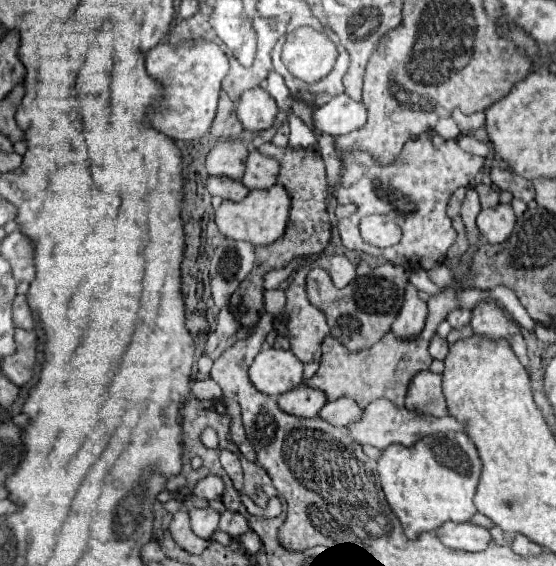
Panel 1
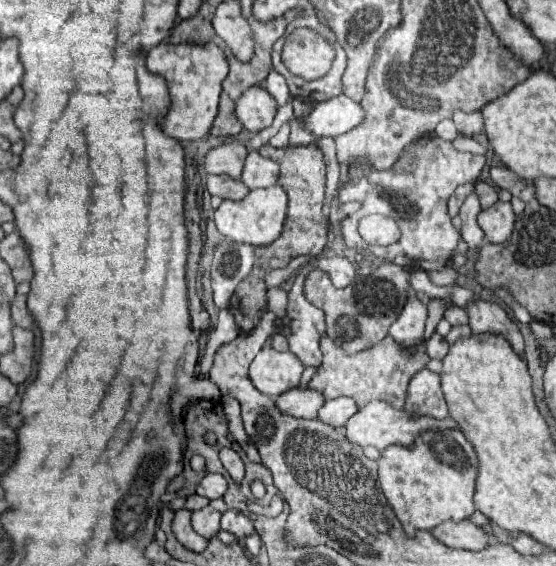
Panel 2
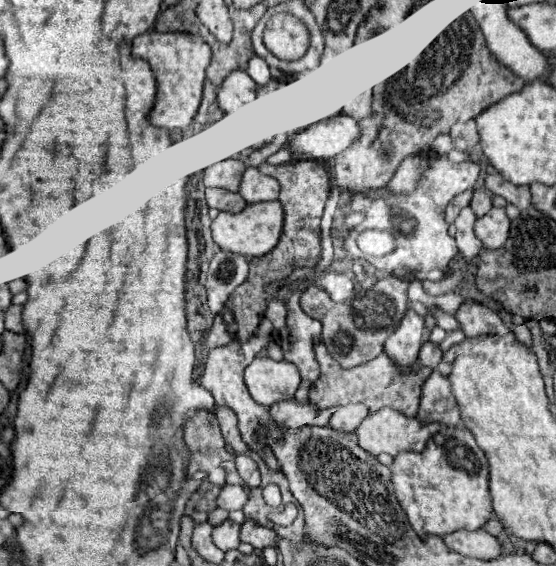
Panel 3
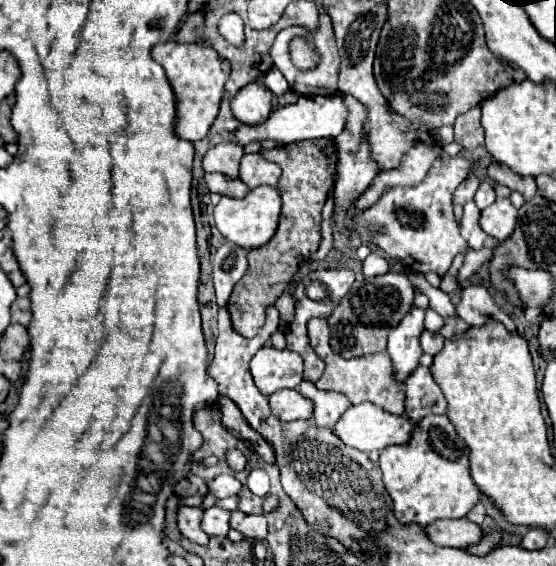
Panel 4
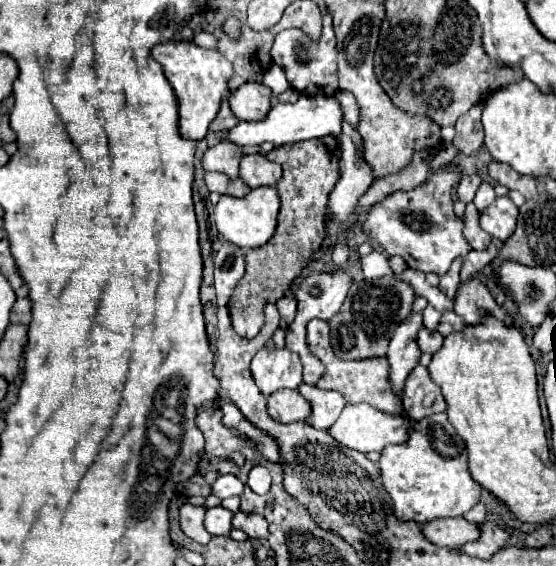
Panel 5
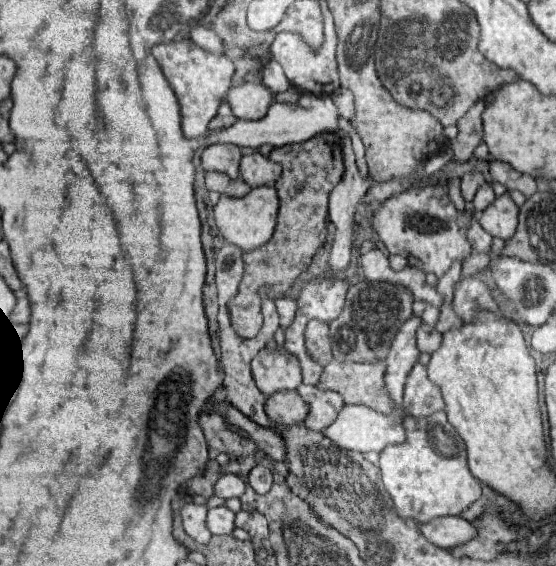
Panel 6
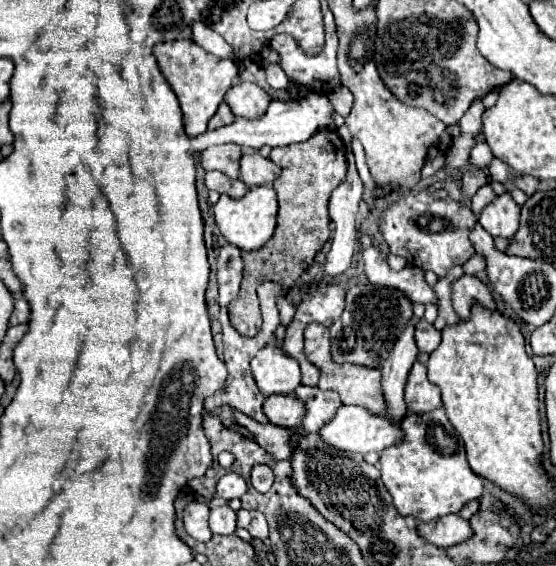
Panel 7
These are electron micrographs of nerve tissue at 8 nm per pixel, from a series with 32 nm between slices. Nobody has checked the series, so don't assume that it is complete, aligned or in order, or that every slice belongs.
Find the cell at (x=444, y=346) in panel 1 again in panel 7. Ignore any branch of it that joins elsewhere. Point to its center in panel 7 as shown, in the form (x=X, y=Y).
(x=428, y=337)

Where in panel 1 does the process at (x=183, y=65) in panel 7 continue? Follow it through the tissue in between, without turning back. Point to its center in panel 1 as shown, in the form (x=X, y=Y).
(x=192, y=73)

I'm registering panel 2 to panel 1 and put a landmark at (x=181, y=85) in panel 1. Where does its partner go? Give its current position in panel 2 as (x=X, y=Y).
(x=181, y=85)

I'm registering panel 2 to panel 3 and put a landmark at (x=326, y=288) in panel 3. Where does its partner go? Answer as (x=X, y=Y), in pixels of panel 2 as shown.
(x=328, y=275)

